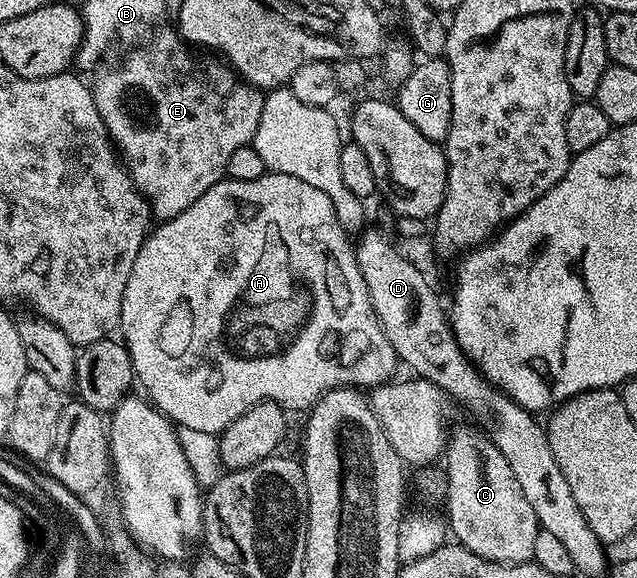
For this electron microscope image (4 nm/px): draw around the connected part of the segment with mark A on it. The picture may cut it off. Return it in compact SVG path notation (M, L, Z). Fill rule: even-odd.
M269 171L260 179L223 179L208 187L208 191L204 191L192 207L180 211L180 215L161 222L157 227L159 229L155 228L140 247L136 263L132 263L132 275L128 275L128 287L124 287L120 333L123 333L121 336L134 364L137 384L146 388L145 396L154 408L166 414L175 426L193 427L195 431L221 435L232 422L240 419L240 415L244 415L244 411L248 411L248 407L261 401L275 401L287 411L306 411L333 389L385 385L395 376L394 368L399 368L399 359L372 311L368 287L356 263L351 234L340 223L336 207L332 207L332 199L328 199L324 191L304 183L304 179L296 179L296 175Z

